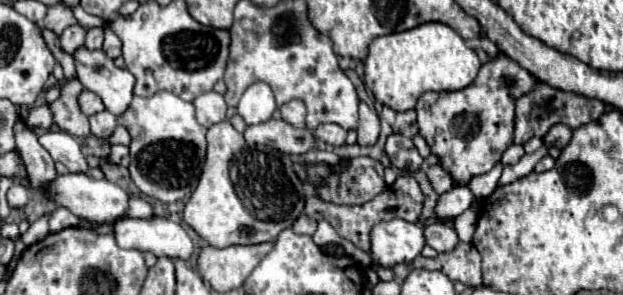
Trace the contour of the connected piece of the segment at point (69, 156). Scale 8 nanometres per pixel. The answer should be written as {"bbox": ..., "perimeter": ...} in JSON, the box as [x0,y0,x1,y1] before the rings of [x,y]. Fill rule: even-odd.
{"bbox":[39,131,103,179],"perimeter":[[[49,131],[45,135],[39,137],[41,145],[51,153],[53,161],[61,161],[63,165],[67,165],[67,169],[71,173],[83,173],[89,175],[93,179],[103,179],[103,171],[99,167],[89,167],[85,155],[81,153],[79,143],[65,131]]]}

